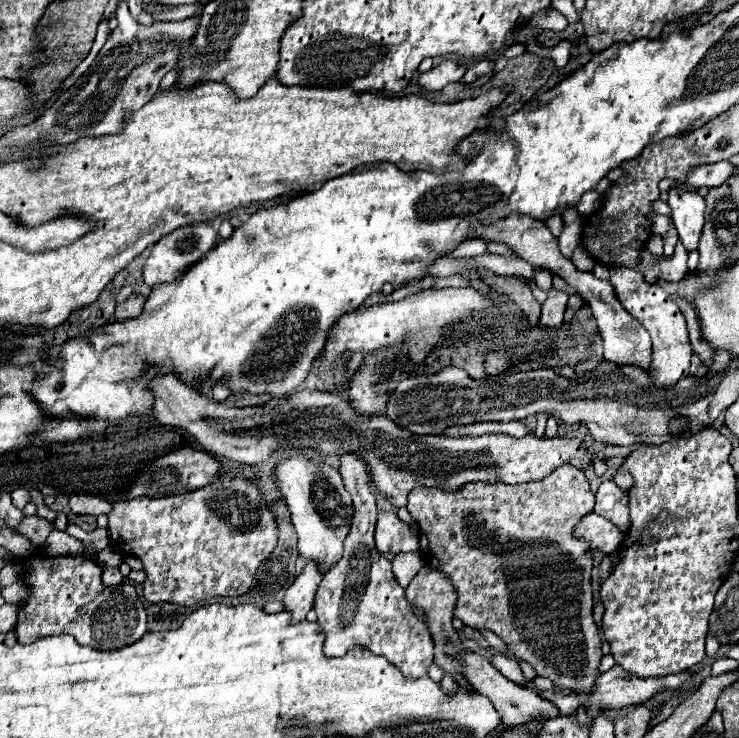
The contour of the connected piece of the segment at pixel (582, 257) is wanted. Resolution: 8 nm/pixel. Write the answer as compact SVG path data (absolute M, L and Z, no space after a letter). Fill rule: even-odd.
M578 244L578 248L576 248L574 254L572 254L572 264L574 264L578 270L582 270L582 272L590 272L592 266L594 266L594 260L592 260L592 256L586 252L586 248L582 248L582 246Z

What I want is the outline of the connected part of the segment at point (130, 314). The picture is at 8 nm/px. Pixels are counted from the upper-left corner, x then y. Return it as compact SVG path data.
M132 294L124 304L116 308L116 320L124 322L124 320L138 318L142 314L142 306L144 306L144 298L140 294Z

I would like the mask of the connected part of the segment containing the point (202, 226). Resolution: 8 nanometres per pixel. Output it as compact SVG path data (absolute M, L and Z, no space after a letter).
M210 222L186 224L170 234L166 234L164 238L160 238L154 244L154 248L150 248L150 254L144 264L144 282L148 286L156 286L156 284L172 282L172 280L180 278L192 264L196 264L206 252L210 252L210 248L214 248L216 242L218 242L218 232L212 228Z

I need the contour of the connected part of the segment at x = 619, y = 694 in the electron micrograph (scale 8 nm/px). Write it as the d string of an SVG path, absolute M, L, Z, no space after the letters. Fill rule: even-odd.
M612 666L608 672L600 674L598 680L596 680L596 688L590 696L582 696L582 694L558 694L558 692L552 692L552 690L544 690L544 692L538 692L542 694L544 698L552 700L560 712L566 716L566 714L574 714L578 706L584 706L592 716L598 714L598 710L602 708L624 708L624 706L632 706L632 704L646 704L658 690L664 690L664 688L670 688L670 690L678 690L680 686L684 686L686 682L692 680L692 674L690 672L682 672L682 674L674 674L674 676L664 676L662 680L642 680L642 678L636 678L636 676L630 676L630 672L624 672L622 666Z

